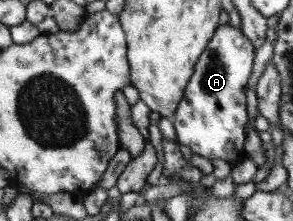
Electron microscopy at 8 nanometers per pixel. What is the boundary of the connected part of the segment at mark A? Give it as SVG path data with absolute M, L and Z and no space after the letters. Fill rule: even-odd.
M230 22L219 26L215 32L214 39L210 41L209 47L203 52L198 61L195 73L186 87L186 93L179 104L178 111L173 118L178 144L187 146L191 151L210 161L225 160L231 164L239 165L245 160L245 143L247 143L247 83L253 71L253 61L257 55L254 42L247 37L246 33L238 26Z

